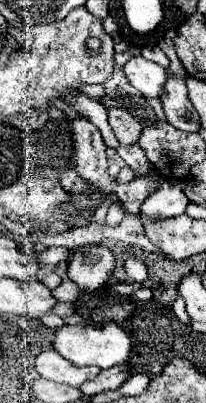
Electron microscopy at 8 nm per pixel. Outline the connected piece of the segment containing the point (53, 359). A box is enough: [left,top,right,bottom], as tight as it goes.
[36,351,100,387]

